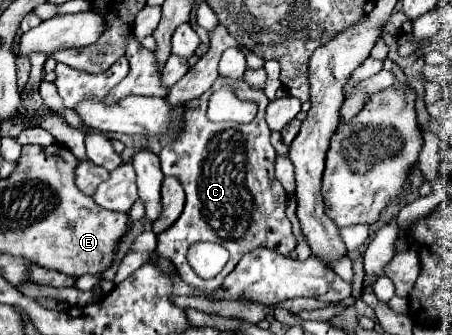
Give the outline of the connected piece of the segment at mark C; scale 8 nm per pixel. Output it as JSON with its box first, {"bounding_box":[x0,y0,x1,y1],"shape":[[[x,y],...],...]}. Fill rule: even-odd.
{"bounding_box":[157,78,297,296],"shape":[[[217,78],[205,94],[187,102],[181,136],[159,152],[163,174],[175,176],[181,182],[187,194],[187,202],[179,220],[157,236],[157,254],[173,260],[179,276],[187,282],[187,286],[201,290],[203,296],[209,296],[215,288],[219,288],[223,278],[231,274],[231,270],[247,252],[263,246],[279,254],[291,254],[297,246],[291,222],[285,216],[287,192],[275,178],[275,148],[269,142],[271,130],[265,122],[267,104],[269,102],[265,94],[259,88],[251,88],[245,80]],[[225,84],[237,86],[239,98],[255,100],[259,104],[259,112],[253,122],[233,124],[211,122],[207,118],[207,100],[211,92]],[[193,242],[219,242],[229,250],[231,258],[217,278],[205,282],[191,270],[185,256]]]}

